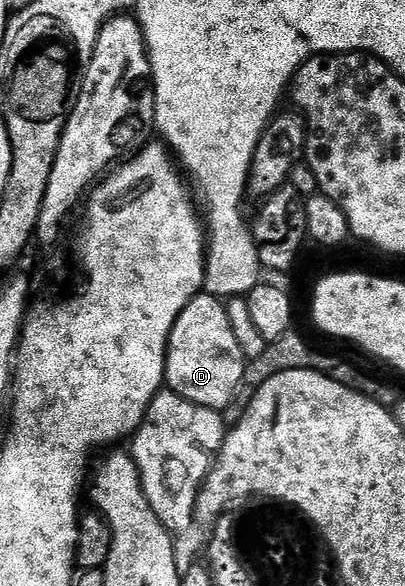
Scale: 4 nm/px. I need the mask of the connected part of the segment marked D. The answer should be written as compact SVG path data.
M207 292L197 294L194 300L190 300L190 304L186 304L186 308L182 308L168 337L168 355L164 369L167 389L194 404L223 412L236 399L238 384L244 375L245 365L246 359L242 348L238 348L238 339L234 336L234 332L230 332L230 316L227 305L217 295Z

